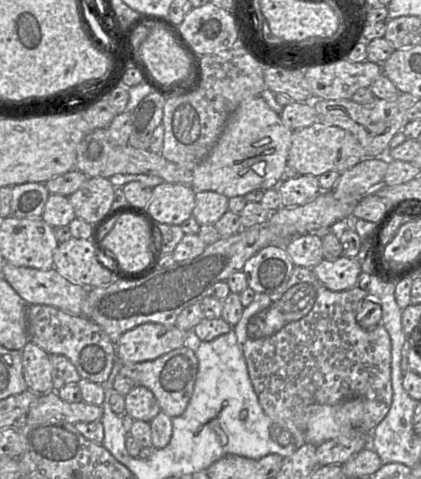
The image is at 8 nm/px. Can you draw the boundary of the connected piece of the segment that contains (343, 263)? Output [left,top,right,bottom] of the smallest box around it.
[312,255,361,292]

